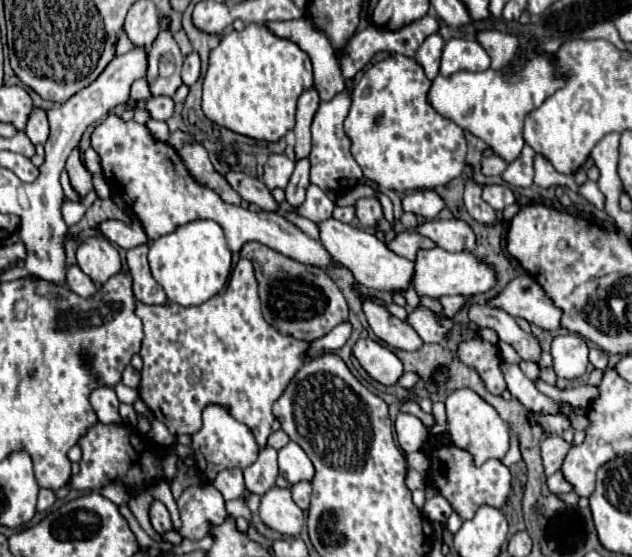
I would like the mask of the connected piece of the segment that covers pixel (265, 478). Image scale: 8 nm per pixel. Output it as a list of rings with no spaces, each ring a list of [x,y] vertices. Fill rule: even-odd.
[[[263,447],[257,461],[243,471],[245,487],[251,493],[265,495],[267,489],[275,487],[277,477],[277,451],[273,447]]]

